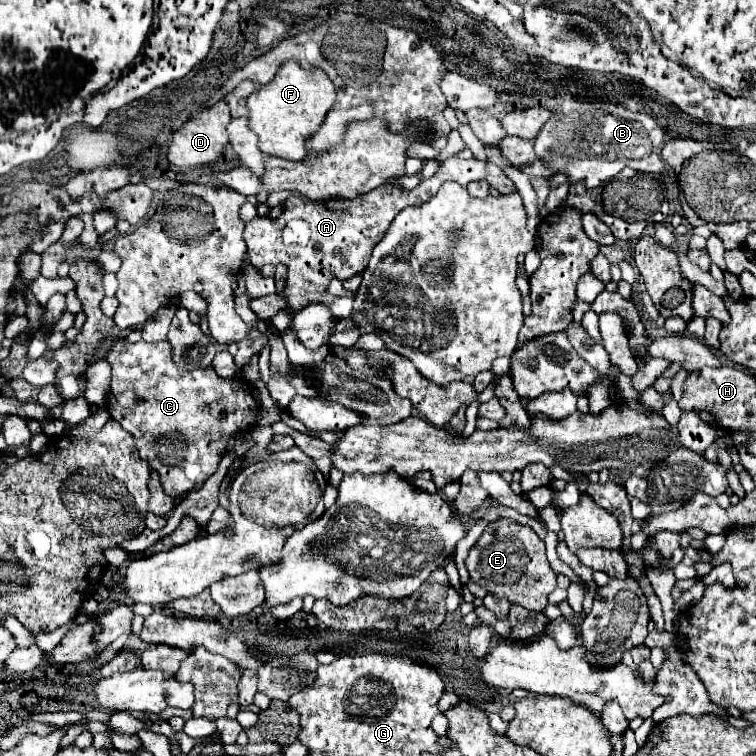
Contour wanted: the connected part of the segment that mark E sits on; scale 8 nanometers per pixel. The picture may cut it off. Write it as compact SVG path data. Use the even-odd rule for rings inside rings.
M512 519L492 521L466 557L466 569L474 583L488 585L500 597L520 603L530 611L542 611L548 605L548 595L556 589L556 573L548 565L544 541L528 527Z

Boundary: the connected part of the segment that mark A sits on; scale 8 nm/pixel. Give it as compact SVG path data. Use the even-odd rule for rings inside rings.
M450 157L444 163L440 163L438 171L430 179L422 181L412 191L382 185L356 199L306 203L302 199L290 197L284 201L284 211L276 219L252 219L250 223L246 223L244 239L248 245L248 259L258 269L262 269L268 263L284 263L288 267L286 285L282 291L278 291L278 295L286 299L284 309L290 311L290 317L294 317L300 309L312 303L332 305L334 297L328 293L330 281L334 277L344 281L354 277L356 273L362 273L368 265L376 241L380 241L380 237L388 231L388 225L402 209L428 203L446 181L468 185L470 181L478 181L484 177L486 161L464 161L458 157Z

